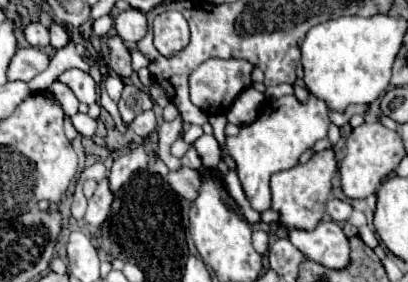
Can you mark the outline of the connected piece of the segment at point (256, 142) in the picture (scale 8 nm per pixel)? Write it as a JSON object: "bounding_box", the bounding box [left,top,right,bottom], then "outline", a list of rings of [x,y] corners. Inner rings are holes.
{"bounding_box":[226,95,328,209],"outline":[[[288,95],[280,99],[268,99],[254,123],[240,127],[238,135],[226,137],[226,151],[236,163],[236,173],[252,209],[270,209],[270,175],[298,165],[298,159],[306,149],[314,147],[318,139],[326,139],[328,125],[328,109],[320,99],[310,95],[308,103],[302,105],[294,95]]]}

